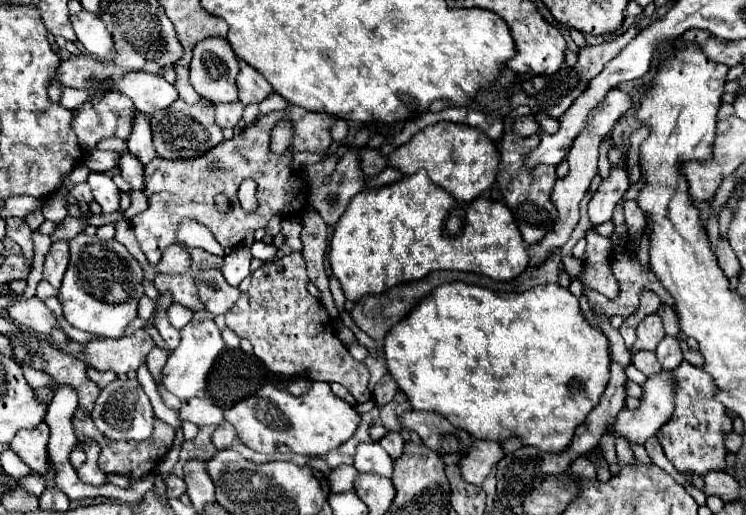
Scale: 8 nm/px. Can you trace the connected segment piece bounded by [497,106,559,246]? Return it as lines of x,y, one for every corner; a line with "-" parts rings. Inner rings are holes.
519,106
515,108
509,118
507,118
507,128
505,128
505,134
503,134
503,140
501,140
501,164
499,164
499,176
497,176
497,186
499,190
503,192
503,200
505,204
511,208
515,220
517,220
517,226
523,234
523,240
531,246
531,244
537,244
541,242
551,230
553,230
553,224
557,220
557,210
551,202
551,190
553,190
553,184
557,180
555,176
555,168
553,166
535,166
533,170
527,170
523,164
525,164
525,156
535,150
539,146
539,140
541,140
541,132
539,134
533,134
533,136
519,136
511,126
515,122
515,118
521,118
521,116
535,116
541,132
557,132
559,130
559,122
547,114
533,114
527,106

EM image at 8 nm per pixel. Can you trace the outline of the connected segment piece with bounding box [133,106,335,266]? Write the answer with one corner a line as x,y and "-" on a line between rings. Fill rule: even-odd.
291,106
291,110
283,112
271,112
267,116
259,116
251,126
235,134
231,140
223,140
215,148
211,148
207,154
193,158
193,160
167,160
167,158
153,158
143,172
145,186
143,192
147,196
147,210
137,214
133,218
133,230
137,236
137,242
147,256
147,262
151,266
157,266
161,260
161,254
167,246
177,242
177,226
183,218
193,216
197,222
207,226
215,240
221,242
221,246
235,248
243,242
245,234
249,230
267,228
269,220
273,216
293,216
295,212
303,212
301,208
307,204
309,198
309,186
307,182
295,174
291,156
275,156
269,152
269,130
277,120
291,118
295,122
295,138
293,148
297,152
327,152
333,138
331,138
331,126
335,124
335,118
323,112
307,112
303,108
-
251,178
257,182
257,200
259,210
255,214
245,214
237,200
237,188
241,180
-
225,194
231,200
231,210
221,214
215,196

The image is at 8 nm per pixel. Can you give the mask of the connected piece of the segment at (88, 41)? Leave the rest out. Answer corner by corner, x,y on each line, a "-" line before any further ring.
81,10
79,14
71,16
71,24
77,40
91,56
95,56
97,60
109,60
113,56
113,38
95,14

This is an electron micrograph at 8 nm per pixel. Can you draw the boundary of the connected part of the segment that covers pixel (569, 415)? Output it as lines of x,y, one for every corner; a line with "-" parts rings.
465,282
441,284
441,286
433,288
431,294
425,296
425,300
419,300
417,306
403,320
399,320
399,324
395,324
387,332
387,336
383,340
383,352
385,352
389,374
395,378
399,390
403,390
407,394
407,398
415,410
439,412
455,428
469,432
477,440
505,442
511,436
519,436
527,446
535,446
543,452
553,452
553,454
563,452
567,448
567,444
571,442
571,438
575,434
575,428
579,424
583,424
587,414
599,402
599,398
609,382
609,364
611,364
609,350
607,350
607,338
585,322
585,318
579,312
579,300
567,288
561,288
559,284
543,284
543,286
535,286
531,290
525,290
525,292
493,292
493,290
487,290
481,286
471,286

